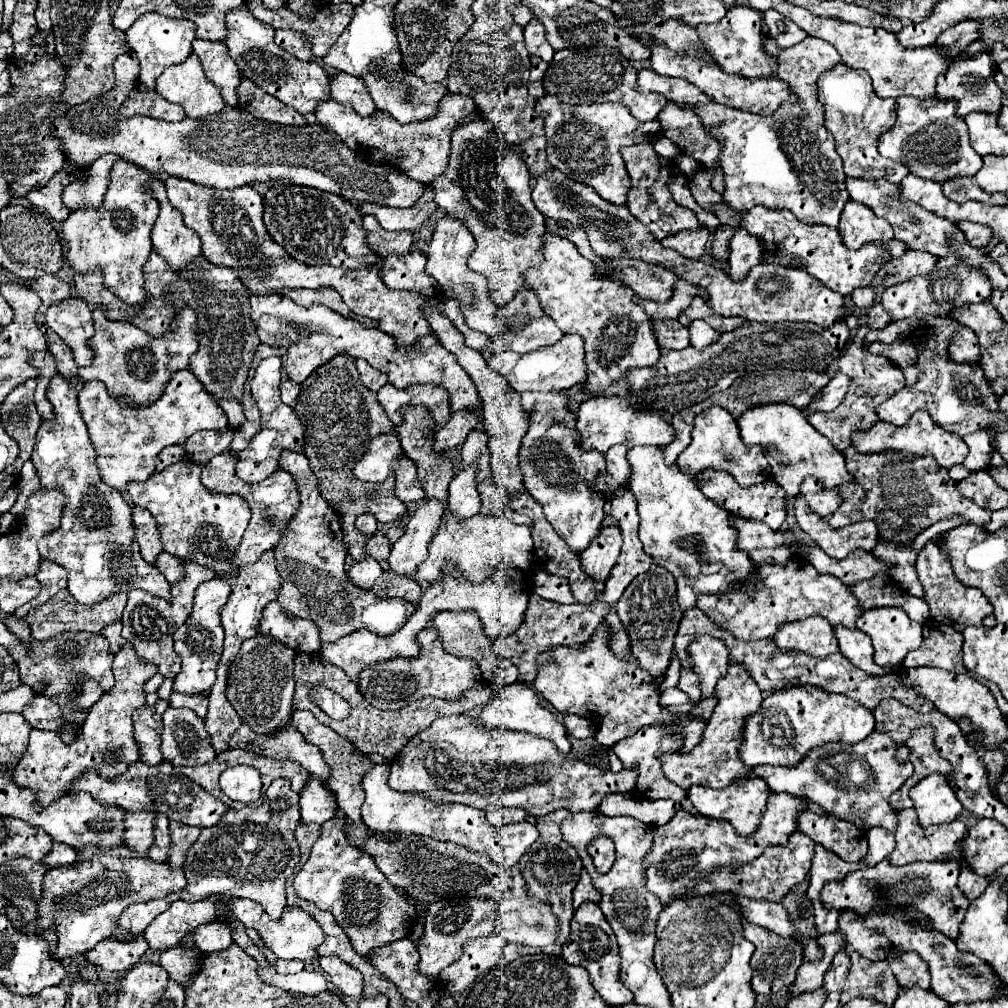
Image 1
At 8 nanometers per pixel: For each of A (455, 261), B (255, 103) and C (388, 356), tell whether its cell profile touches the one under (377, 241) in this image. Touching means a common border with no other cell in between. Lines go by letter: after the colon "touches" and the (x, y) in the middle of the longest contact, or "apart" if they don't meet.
A: apart
B: apart
C: apart

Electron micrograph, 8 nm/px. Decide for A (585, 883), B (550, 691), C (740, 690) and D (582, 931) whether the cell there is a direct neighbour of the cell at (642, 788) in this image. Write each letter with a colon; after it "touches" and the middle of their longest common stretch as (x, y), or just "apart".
A: apart
B: touches (637, 730)
C: touches (663, 770)
D: apart

